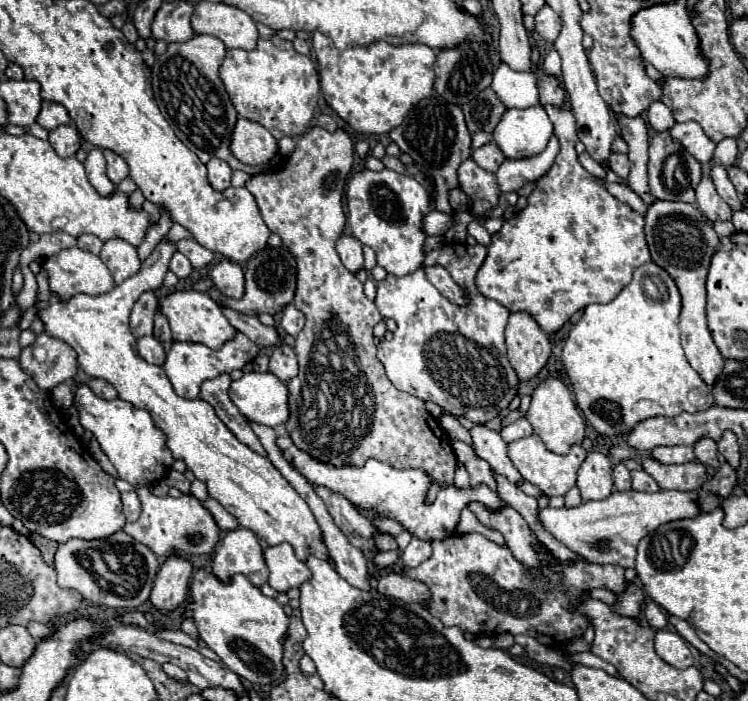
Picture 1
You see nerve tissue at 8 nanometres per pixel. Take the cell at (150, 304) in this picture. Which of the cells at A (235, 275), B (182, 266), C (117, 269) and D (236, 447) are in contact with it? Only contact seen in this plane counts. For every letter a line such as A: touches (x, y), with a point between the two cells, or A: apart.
A: apart
B: apart
C: apart
D: touches (132, 308)

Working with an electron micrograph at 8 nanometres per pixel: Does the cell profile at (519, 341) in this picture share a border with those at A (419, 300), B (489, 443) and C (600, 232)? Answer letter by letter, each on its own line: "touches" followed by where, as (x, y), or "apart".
A: touches (506, 352)
B: apart
C: touches (534, 319)

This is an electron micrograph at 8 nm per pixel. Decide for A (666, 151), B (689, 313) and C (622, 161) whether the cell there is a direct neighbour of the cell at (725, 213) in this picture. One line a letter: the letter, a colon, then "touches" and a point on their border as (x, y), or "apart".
A: touches (695, 188)
B: touches (701, 212)
C: apart

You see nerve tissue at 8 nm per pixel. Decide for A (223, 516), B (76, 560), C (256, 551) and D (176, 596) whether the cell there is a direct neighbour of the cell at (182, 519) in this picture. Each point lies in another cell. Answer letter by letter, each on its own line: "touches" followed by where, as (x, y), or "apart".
A: touches (212, 516)
B: touches (142, 543)
C: touches (217, 543)
D: touches (176, 555)

